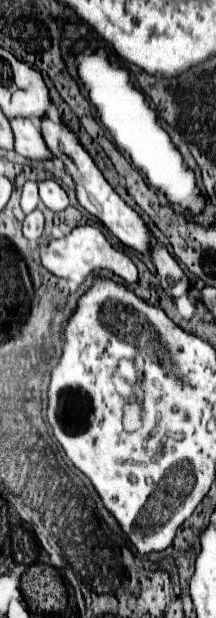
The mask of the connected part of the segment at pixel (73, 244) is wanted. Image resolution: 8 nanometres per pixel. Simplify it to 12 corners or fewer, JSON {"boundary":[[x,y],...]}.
{"boundary":[[94,226],[50,240],[42,264],[82,284],[108,270],[126,284],[138,270]]}

